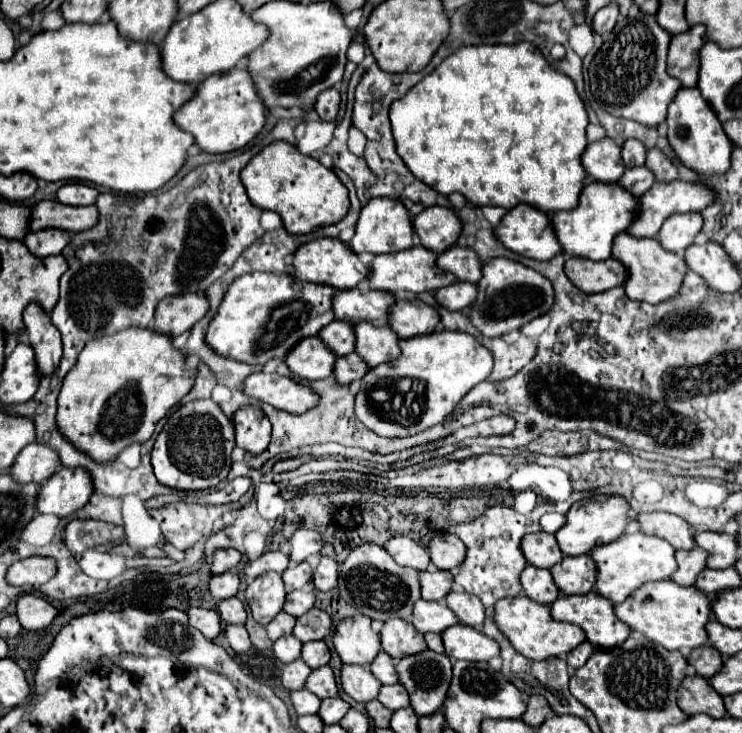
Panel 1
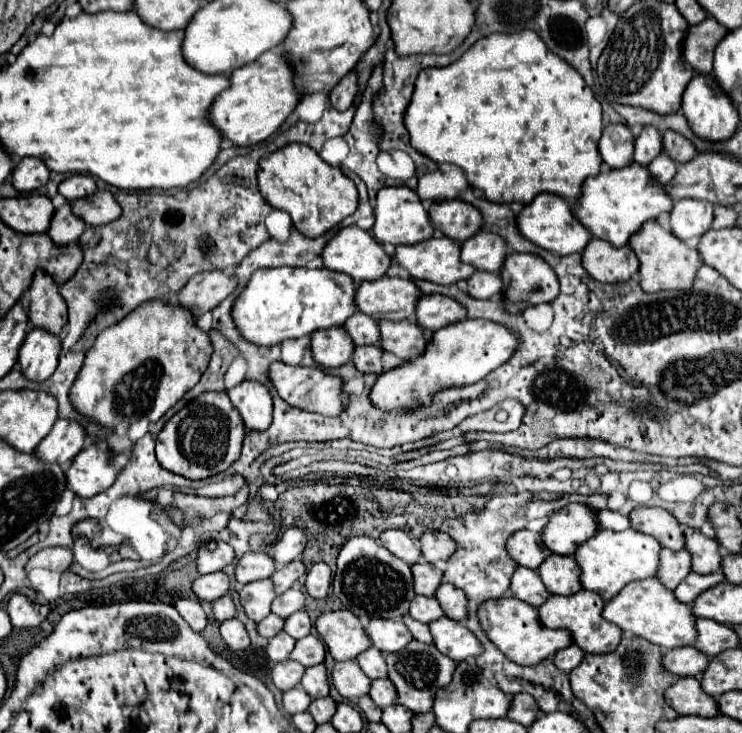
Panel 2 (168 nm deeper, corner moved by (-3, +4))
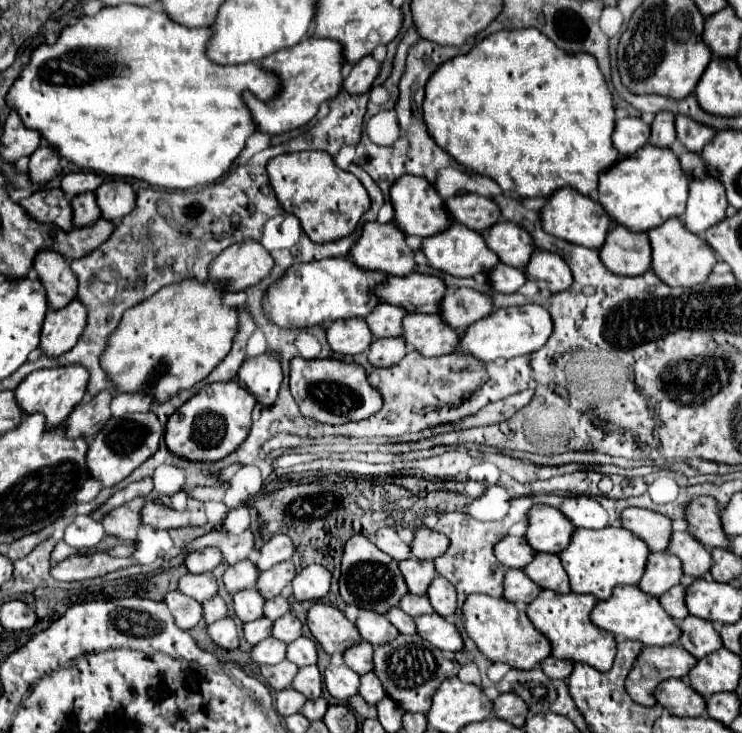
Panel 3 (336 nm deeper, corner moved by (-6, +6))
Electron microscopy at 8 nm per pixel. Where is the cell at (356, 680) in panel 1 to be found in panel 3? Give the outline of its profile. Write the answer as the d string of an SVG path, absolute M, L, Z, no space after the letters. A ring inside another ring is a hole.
M328 665L324 671L324 685L332 697L340 701L348 701L360 689L360 675L344 665Z

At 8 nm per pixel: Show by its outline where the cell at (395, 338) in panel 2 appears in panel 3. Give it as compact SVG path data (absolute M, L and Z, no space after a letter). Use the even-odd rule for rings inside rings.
M406 315L404 341L424 357L448 355L458 345L458 331L450 329L438 315Z

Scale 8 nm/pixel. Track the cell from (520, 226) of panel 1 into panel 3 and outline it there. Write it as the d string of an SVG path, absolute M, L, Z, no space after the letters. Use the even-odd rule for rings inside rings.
M564 187L564 189L556 191L556 195L548 197L544 207L540 209L540 221L542 221L542 229L548 235L558 237L558 239L568 241L568 243L574 243L574 245L590 247L590 249L600 249L602 247L606 231L612 223L598 201L592 201L590 197L580 195L572 187Z

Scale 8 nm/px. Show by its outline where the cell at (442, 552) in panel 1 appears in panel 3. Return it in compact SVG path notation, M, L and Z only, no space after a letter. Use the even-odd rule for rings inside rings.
M422 527L416 531L410 547L412 547L414 557L434 561L438 555L442 555L448 549L448 539L446 539L446 535L442 535L438 531Z

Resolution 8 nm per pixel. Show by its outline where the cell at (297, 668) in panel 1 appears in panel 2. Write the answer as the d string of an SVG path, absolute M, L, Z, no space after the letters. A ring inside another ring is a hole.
M287 659L287 661L281 661L281 663L273 665L271 681L279 691L289 691L289 689L299 685L303 671L305 671L303 665L297 665L297 661Z

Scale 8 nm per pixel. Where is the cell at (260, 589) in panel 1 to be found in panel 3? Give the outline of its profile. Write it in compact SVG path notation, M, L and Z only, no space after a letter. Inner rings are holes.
M256 587L238 591L234 595L234 611L244 623L260 619L264 615L264 603L266 599L260 595L260 591L256 591Z

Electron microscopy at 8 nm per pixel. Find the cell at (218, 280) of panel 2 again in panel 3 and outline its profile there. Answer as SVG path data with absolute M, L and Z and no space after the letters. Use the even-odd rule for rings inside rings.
M242 241L224 249L208 267L210 281L224 283L224 291L244 291L264 279L274 261L256 241Z

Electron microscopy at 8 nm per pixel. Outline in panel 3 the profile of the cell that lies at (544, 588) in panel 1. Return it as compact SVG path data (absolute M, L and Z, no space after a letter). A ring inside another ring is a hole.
M508 569L504 575L504 597L512 603L516 603L518 607L526 607L528 603L532 603L532 599L536 599L536 595L540 595L540 587L536 587L536 583L532 583L532 579L528 579L524 575L522 569Z

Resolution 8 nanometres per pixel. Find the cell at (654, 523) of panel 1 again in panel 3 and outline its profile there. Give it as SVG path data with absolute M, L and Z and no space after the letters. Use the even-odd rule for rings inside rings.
M628 507L622 511L622 527L648 543L650 551L666 551L672 539L672 521L644 507Z

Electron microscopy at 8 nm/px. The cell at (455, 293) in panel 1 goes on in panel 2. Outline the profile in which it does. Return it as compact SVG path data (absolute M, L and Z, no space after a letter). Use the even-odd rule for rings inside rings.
M475 271L469 277L469 287L467 293L475 299L491 299L495 295L503 293L503 279L499 273L489 273L489 271Z

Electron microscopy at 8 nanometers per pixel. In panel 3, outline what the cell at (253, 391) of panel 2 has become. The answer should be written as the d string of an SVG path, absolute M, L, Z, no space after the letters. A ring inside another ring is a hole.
M262 353L244 365L238 371L238 385L256 397L262 407L270 407L276 401L278 389L282 383L282 369L278 355Z

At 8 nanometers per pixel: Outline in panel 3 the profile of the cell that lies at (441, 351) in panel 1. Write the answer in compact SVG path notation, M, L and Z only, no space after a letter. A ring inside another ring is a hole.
M524 305L524 307L510 307L496 309L494 313L486 315L486 319L476 321L468 327L458 341L458 355L472 355L480 361L496 361L496 359L512 359L518 355L528 355L538 351L552 333L552 319L548 311L540 305Z

